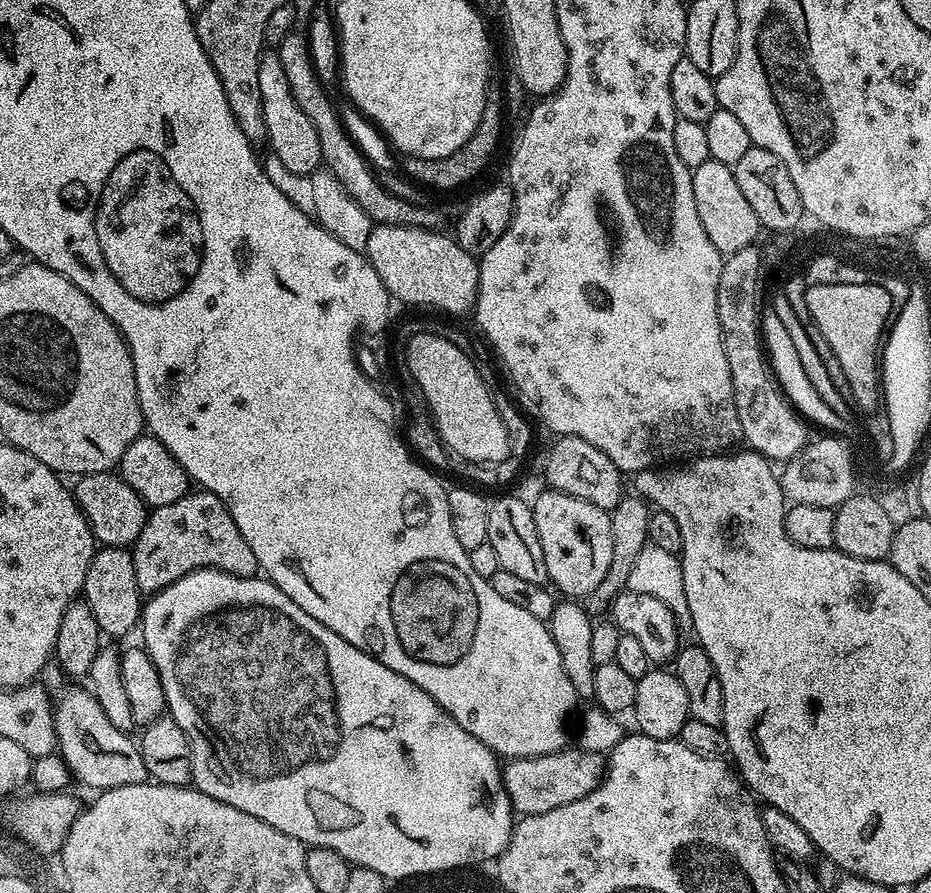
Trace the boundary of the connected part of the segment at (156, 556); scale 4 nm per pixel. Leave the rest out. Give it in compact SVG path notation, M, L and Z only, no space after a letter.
M203 490L189 491L178 502L170 502L170 506L151 509L142 534L138 534L130 551L134 578L144 594L161 592L197 568L219 568L235 576L255 576L258 572L254 550L242 538L242 530L230 518L230 510L214 493Z

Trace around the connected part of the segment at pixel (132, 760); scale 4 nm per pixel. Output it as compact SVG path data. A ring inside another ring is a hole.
M84 687L74 688L66 693L64 698L55 705L53 716L55 718L55 732L57 749L59 755L66 762L73 777L92 787L95 790L104 791L110 788L117 788L120 785L143 784L149 779L146 770L145 760L141 756L139 745L125 732L112 726L106 714L102 711L102 706L98 705L95 695Z

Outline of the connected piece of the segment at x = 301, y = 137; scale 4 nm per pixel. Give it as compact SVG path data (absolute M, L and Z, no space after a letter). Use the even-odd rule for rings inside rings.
M268 50L261 55L258 66L258 90L262 93L262 114L266 122L266 144L269 144L271 155L282 162L294 174L311 176L321 167L324 155L318 138L318 130L314 130L314 122L306 118L302 106L294 98L290 90L290 78L286 78L286 70L282 70L282 62L275 51Z

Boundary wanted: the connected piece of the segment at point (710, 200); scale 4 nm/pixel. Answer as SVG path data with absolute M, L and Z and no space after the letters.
M711 159L702 162L702 166L691 169L691 173L694 206L698 206L698 218L702 218L706 234L710 234L710 242L714 242L716 249L725 257L732 256L743 248L753 247L757 243L756 235L761 235L762 232L760 219L742 194L733 165Z

